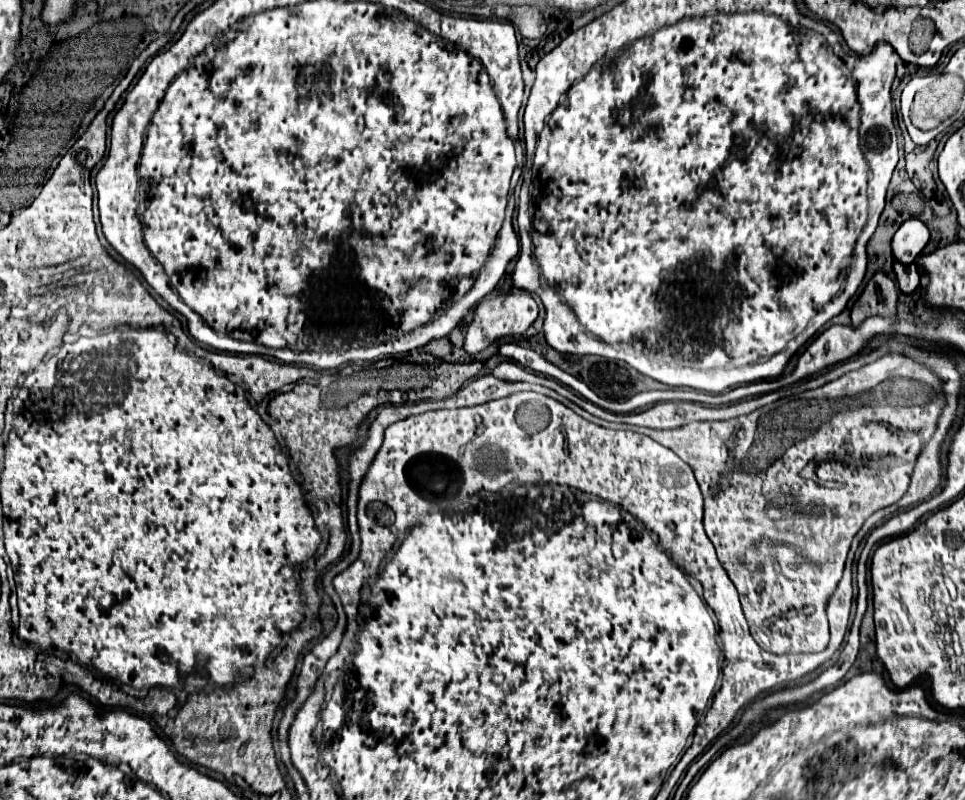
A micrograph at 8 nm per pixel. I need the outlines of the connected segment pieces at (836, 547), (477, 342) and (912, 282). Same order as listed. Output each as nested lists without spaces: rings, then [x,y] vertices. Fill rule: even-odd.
[[[887,353],[887,355],[883,355],[883,357],[879,357],[877,361],[873,361],[873,363],[869,363],[869,365],[865,365],[865,367],[861,367],[861,369],[857,369],[857,371],[849,371],[849,373],[845,373],[845,375],[841,375],[839,379],[835,379],[833,383],[825,383],[823,387],[817,387],[817,389],[811,389],[811,391],[803,391],[803,393],[799,393],[799,395],[795,395],[795,397],[785,397],[785,399],[779,399],[779,401],[775,401],[775,403],[769,403],[767,407],[761,407],[759,411],[755,411],[755,441],[751,443],[749,441],[749,447],[745,445],[745,441],[735,441],[735,449],[733,449],[733,465],[731,465],[731,473],[729,473],[729,477],[727,479],[721,479],[721,483],[717,483],[719,481],[719,477],[723,477],[723,473],[727,473],[727,469],[729,469],[729,463],[727,463],[727,457],[729,457],[729,449],[727,449],[727,441],[731,439],[731,435],[735,433],[735,429],[739,429],[739,417],[737,419],[729,419],[729,421],[693,421],[693,423],[687,423],[687,425],[683,425],[683,427],[677,427],[677,429],[669,429],[669,430],[659,430],[659,429],[651,429],[649,427],[640,427],[640,426],[632,426],[629,424],[620,424],[614,422],[608,422],[598,417],[591,415],[590,413],[586,412],[582,408],[580,408],[575,403],[565,399],[563,396],[559,395],[555,391],[551,389],[545,389],[545,393],[549,395],[549,397],[558,400],[559,402],[563,403],[565,406],[572,409],[578,415],[581,415],[583,418],[587,419],[589,423],[595,423],[595,425],[599,425],[599,427],[605,427],[605,429],[615,429],[615,431],[635,431],[635,433],[641,433],[641,435],[647,435],[647,437],[651,437],[651,439],[655,439],[655,441],[659,441],[659,443],[663,443],[665,447],[669,447],[669,449],[673,449],[691,469],[693,469],[693,473],[695,473],[695,479],[697,479],[697,483],[699,483],[699,487],[701,487],[701,491],[703,491],[703,497],[705,497],[705,504],[704,504],[704,516],[703,516],[703,525],[705,531],[707,531],[707,535],[709,535],[709,539],[711,539],[711,543],[715,545],[715,549],[717,549],[717,557],[719,557],[719,561],[725,565],[725,571],[729,573],[729,577],[731,577],[731,581],[735,583],[735,587],[737,587],[737,591],[739,591],[739,597],[741,597],[741,605],[743,605],[743,611],[745,611],[745,617],[747,617],[747,623],[749,623],[749,629],[751,629],[751,635],[753,635],[753,639],[759,643],[759,647],[761,649],[765,649],[765,651],[769,651],[769,653],[775,653],[775,655],[795,655],[795,653],[819,653],[819,651],[823,651],[825,647],[827,647],[827,643],[829,643],[829,621],[827,621],[827,603],[829,603],[829,597],[833,595],[833,591],[837,589],[837,585],[839,583],[839,579],[841,579],[843,574],[843,565],[845,565],[847,559],[847,551],[849,551],[849,545],[851,545],[851,539],[855,537],[855,533],[861,529],[861,525],[865,523],[865,519],[871,515],[871,513],[875,513],[875,511],[879,511],[879,509],[883,509],[883,507],[889,507],[889,505],[893,505],[893,503],[897,503],[905,493],[907,493],[907,489],[909,489],[909,475],[911,475],[911,469],[907,469],[907,467],[897,467],[897,463],[905,457],[905,453],[909,451],[909,447],[911,447],[911,443],[913,443],[913,439],[917,439],[917,435],[921,435],[921,431],[923,431],[923,427],[937,427],[937,421],[939,421],[939,417],[941,417],[941,413],[943,413],[943,409],[945,409],[945,405],[947,405],[947,401],[945,401],[945,395],[943,395],[943,391],[941,391],[941,387],[943,387],[943,379],[941,377],[937,377],[931,369],[927,369],[925,365],[921,365],[917,359],[913,359],[913,357],[909,357],[909,355],[905,355],[905,353]],[[753,509],[767,509],[767,523],[769,523],[769,527],[763,527],[757,519],[753,519]],[[757,533],[757,537],[749,537],[749,541],[743,541],[743,537],[745,535],[755,535]]]
[[[493,295],[493,297],[485,297],[473,313],[473,321],[467,327],[467,335],[465,335],[465,351],[467,353],[479,353],[483,351],[487,345],[491,345],[495,339],[503,337],[503,335],[521,335],[527,331],[527,327],[537,319],[539,307],[535,303],[535,299],[531,295]]]
[[[895,261],[893,265],[895,269],[895,275],[897,275],[897,281],[899,281],[899,289],[903,293],[913,293],[917,287],[919,287],[919,267],[915,263],[911,265],[903,265],[899,261]]]

